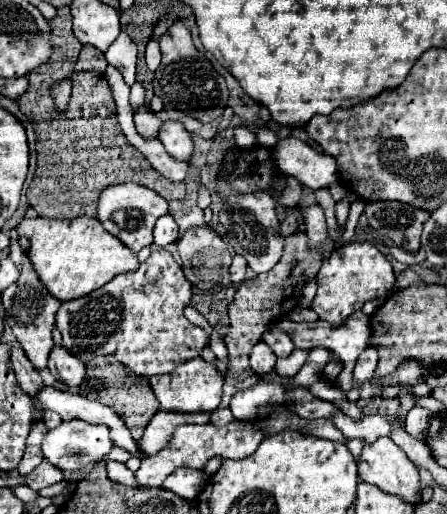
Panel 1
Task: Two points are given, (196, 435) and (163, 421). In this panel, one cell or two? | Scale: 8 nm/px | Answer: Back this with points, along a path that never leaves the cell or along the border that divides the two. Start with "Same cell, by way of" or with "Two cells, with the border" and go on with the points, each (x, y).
Two cells, with the border (143, 455), (151, 456), (161, 452), (162, 448), (169, 444), (174, 430), (181, 425), (204, 425), (210, 423)

